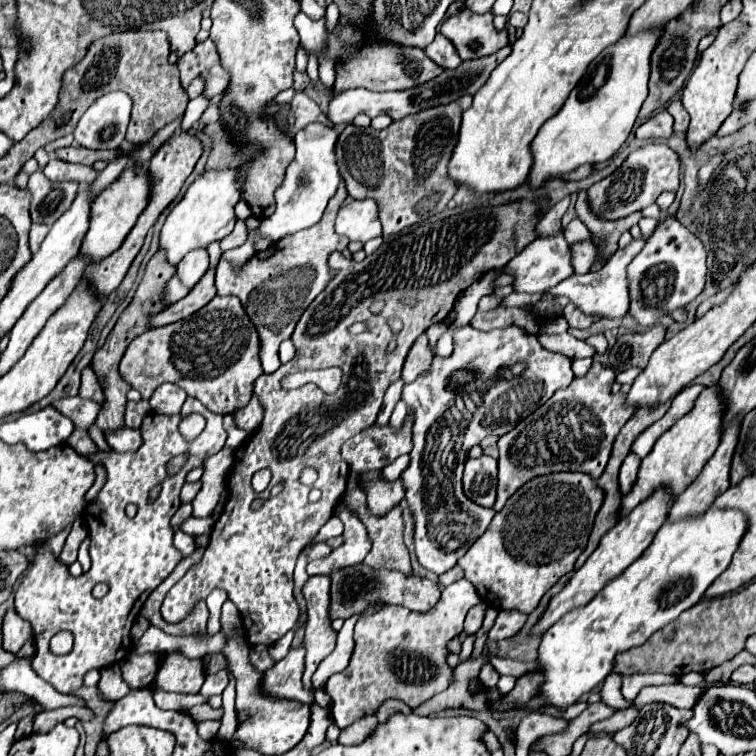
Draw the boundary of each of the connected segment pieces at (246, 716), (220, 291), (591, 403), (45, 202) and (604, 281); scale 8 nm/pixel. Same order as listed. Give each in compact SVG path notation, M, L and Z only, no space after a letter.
M227 639L227 647L223 651L227 655L227 663L233 669L237 679L237 731L231 739L235 749L253 749L263 755L283 755L293 749L305 735L309 727L309 705L287 699L269 699L259 693L261 673L255 671L249 663L249 649L237 645L233 639Z
M341 183L339 187L339 193L329 201L321 221L309 229L303 229L299 233L293 233L277 243L271 245L271 249L267 251L261 251L257 253L253 259L247 261L247 265L241 269L239 275L235 275L229 267L227 267L227 261L221 259L217 271L215 271L215 287L217 287L217 295L237 295L245 307L245 313L249 315L249 319L253 321L257 333L259 333L259 339L261 339L261 363L263 363L263 371L265 373L271 373L275 371L281 361L279 361L279 345L281 341L289 339L301 313L307 309L307 305L327 287L329 279L331 279L331 271L327 267L327 257L333 253L333 251L343 251L349 243L347 237L341 237L335 233L335 217L337 217L337 211L343 203L343 199L347 197L347 191L345 191L345 185Z
M595 361L585 377L575 377L567 389L557 391L545 405L499 439L499 485L495 511L501 511L505 501L521 485L539 475L579 471L597 481L609 461L617 433L635 412L633 406L623 407L625 394L611 393L613 379L613 369Z
M41 171L29 177L31 193L31 221L53 225L73 203L79 183L75 181L49 181Z
M645 237L633 239L625 249L617 249L613 253L613 257L599 271L589 271L585 275L571 275L565 281L561 281L559 285L555 285L553 289L549 289L547 293L567 297L575 307L579 307L587 315L597 315L601 319L621 319L621 317L625 317L625 313L629 309L629 289L627 289L625 269L631 263L631 259L641 251L643 243L645 243Z

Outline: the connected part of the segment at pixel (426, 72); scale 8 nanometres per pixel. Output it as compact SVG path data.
M367 45L363 49L363 53L359 53L359 57L355 57L353 61L341 65L337 69L337 81L335 81L335 89L337 91L345 91L345 89L353 89L353 87L365 87L369 91L403 91L403 89L411 89L411 87L419 87L431 79L435 79L439 73L443 73L443 69L439 65L435 65L421 49L413 49L413 47L399 47L399 45Z

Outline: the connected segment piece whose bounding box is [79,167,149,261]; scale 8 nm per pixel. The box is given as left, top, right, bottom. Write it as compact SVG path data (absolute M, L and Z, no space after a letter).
M133 167L123 171L123 175L113 185L109 185L101 195L97 195L97 199L91 203L89 229L87 229L87 235L83 237L79 255L87 257L89 261L101 261L101 259L109 257L115 249L119 249L119 245L123 243L123 239L135 225L139 213L145 209L147 197L149 197L147 169L143 169L139 173Z

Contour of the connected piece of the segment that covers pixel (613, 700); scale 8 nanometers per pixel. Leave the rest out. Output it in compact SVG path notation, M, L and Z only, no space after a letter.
M611 673L607 679L605 679L605 685L603 685L603 691L601 691L601 697L603 697L603 703L607 705L613 705L615 709L627 709L632 702L625 701L619 693L619 687L621 687L621 681L623 677L617 677L617 673Z

